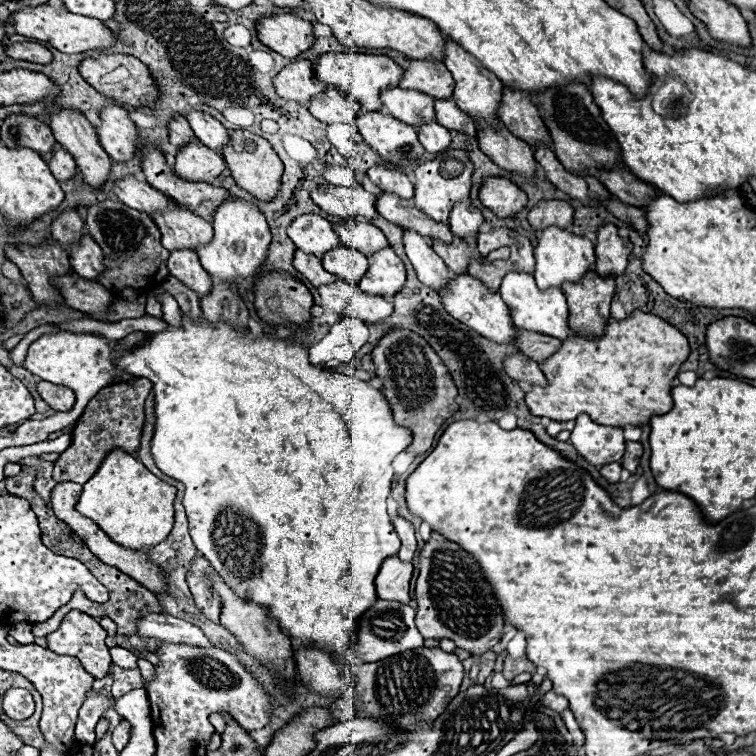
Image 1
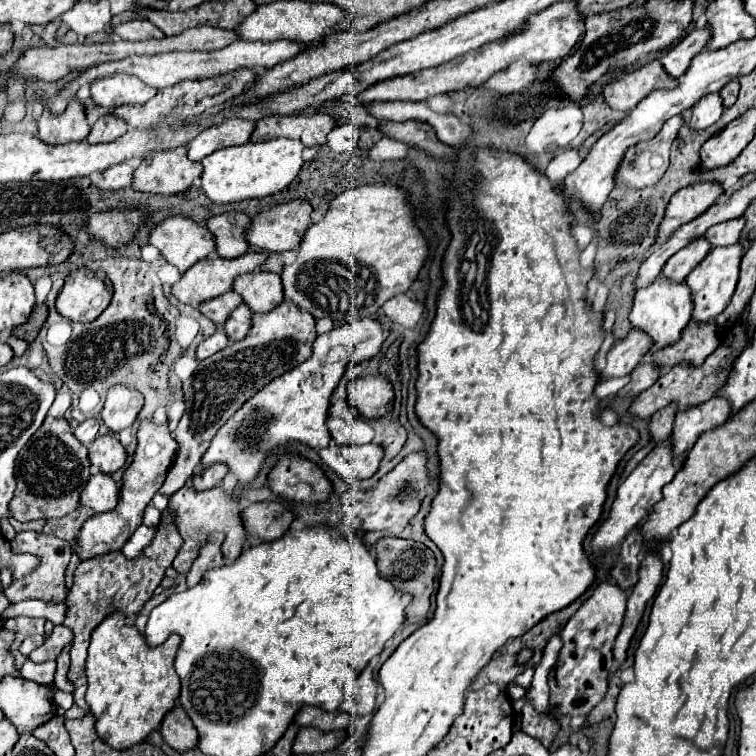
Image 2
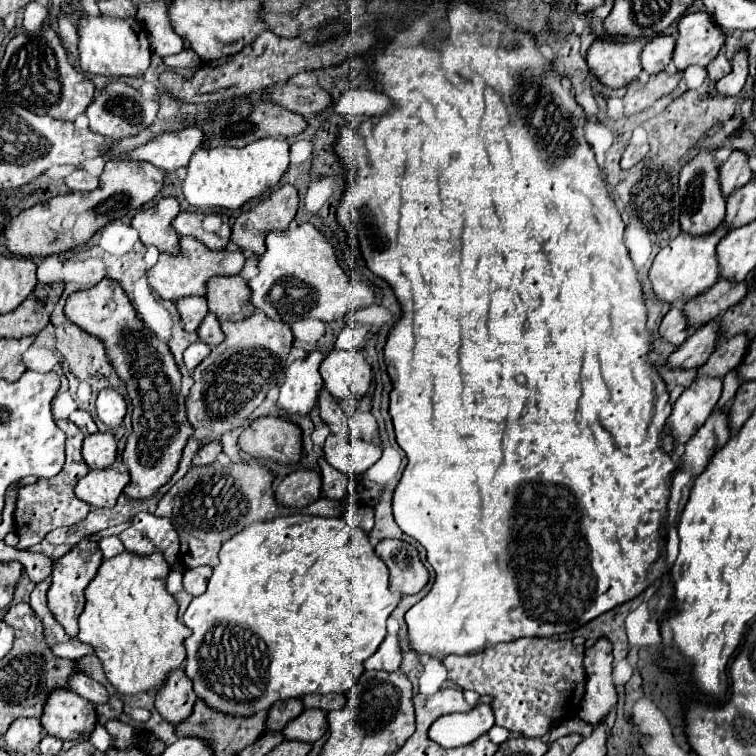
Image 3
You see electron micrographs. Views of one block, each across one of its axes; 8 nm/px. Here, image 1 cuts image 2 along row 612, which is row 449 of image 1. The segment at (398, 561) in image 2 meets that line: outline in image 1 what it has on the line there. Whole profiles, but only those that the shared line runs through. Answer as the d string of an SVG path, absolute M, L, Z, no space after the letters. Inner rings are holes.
M396 328L384 334L374 346L372 360L376 364L376 376L384 382L382 392L392 406L394 422L412 430L414 440L408 452L422 454L430 450L438 428L458 410L458 390L452 382L448 368L442 364L438 354L434 354L430 344L420 334Z

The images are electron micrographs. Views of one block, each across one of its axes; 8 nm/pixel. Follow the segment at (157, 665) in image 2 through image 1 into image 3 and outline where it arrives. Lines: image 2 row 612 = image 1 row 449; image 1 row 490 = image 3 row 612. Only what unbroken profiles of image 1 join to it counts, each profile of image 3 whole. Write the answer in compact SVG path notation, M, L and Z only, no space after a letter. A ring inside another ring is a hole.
M128 550L120 552L114 558L102 560L102 568L96 578L85 589L84 612L80 614L80 634L78 638L86 644L92 644L96 656L102 660L104 672L112 686L122 694L136 694L142 690L158 690L164 684L168 672L182 666L186 660L184 640L190 636L188 626L178 622L176 610L178 604L172 594L166 592L166 578L170 566L160 552L150 556L136 556Z

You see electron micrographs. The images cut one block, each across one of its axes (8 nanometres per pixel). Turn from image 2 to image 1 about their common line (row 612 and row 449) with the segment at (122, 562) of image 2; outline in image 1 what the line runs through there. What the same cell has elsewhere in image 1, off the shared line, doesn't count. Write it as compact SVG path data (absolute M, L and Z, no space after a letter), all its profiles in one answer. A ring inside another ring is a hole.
M132 378L128 382L114 382L104 386L84 408L82 416L76 420L72 430L72 444L54 462L52 478L56 482L88 482L98 470L100 462L114 448L122 448L134 454L140 448L140 434L144 424L144 400L152 390L148 378Z

